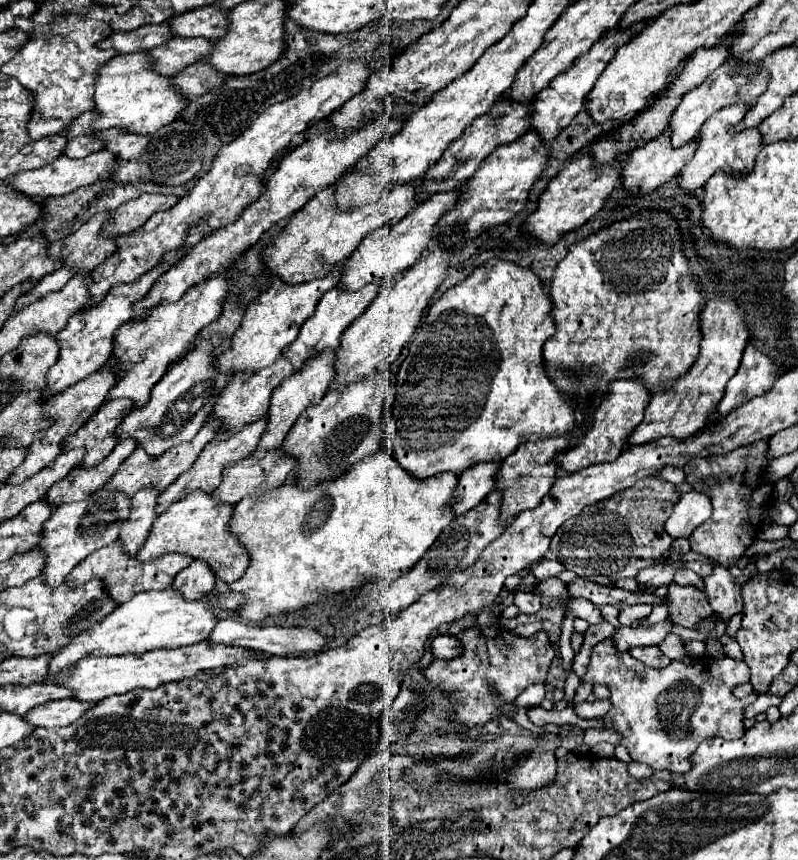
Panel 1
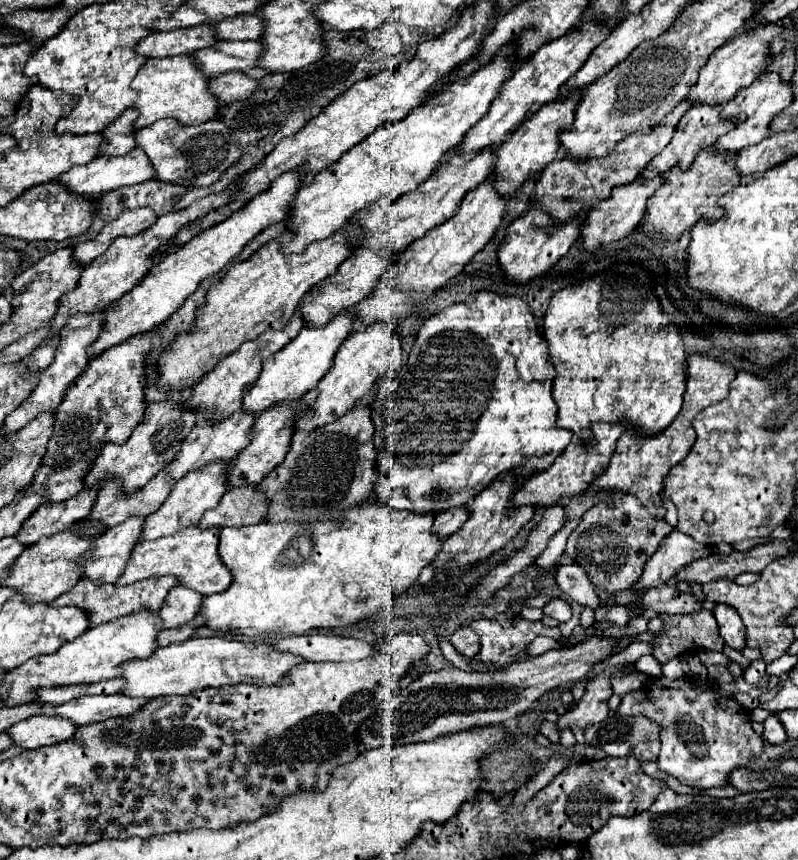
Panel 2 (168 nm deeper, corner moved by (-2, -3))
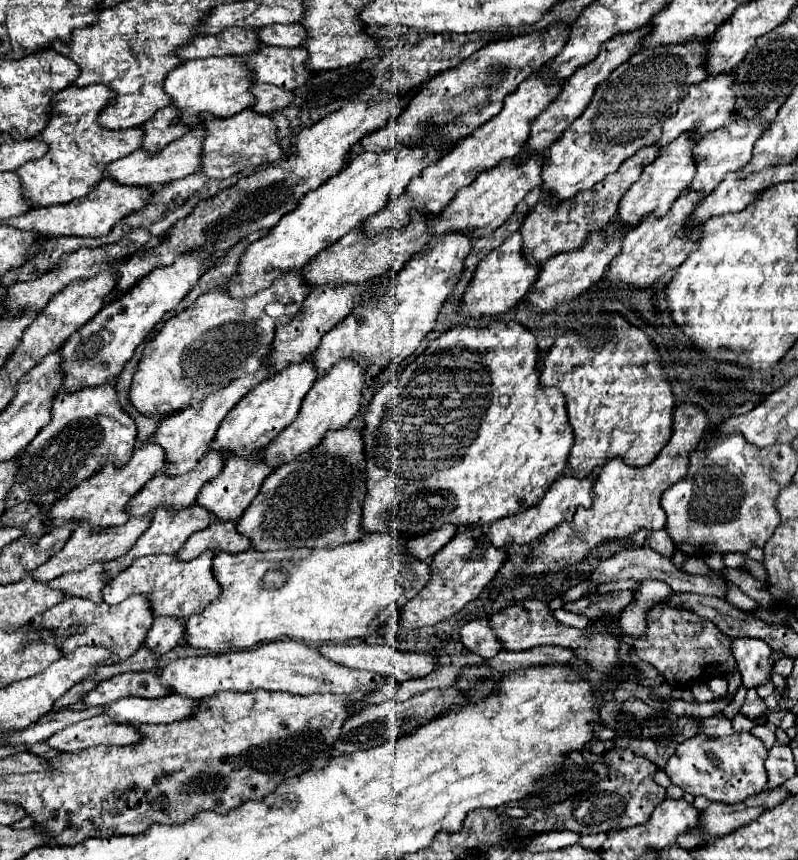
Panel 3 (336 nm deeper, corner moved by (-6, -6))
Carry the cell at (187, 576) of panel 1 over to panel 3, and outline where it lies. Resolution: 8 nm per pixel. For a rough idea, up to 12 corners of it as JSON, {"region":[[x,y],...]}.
{"region":[[155,617],[145,645],[163,655],[183,639],[181,619]]}

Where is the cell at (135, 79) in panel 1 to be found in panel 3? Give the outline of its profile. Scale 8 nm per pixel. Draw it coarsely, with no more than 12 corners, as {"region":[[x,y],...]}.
{"region":[[235,57],[183,61],[163,91],[183,123],[253,105]]}

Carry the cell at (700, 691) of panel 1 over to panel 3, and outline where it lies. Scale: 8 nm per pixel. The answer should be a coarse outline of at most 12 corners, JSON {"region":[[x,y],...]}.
{"region":[[723,713],[671,755],[677,787],[739,803],[767,787],[769,749]]}

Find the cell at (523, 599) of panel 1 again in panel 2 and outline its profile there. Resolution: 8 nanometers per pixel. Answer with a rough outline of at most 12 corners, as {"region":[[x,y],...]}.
{"region":[[555,598],[543,612],[559,622],[571,618],[571,606],[565,598]]}

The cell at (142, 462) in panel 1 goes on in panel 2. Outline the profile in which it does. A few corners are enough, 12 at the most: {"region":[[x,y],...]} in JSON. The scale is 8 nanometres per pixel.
{"region":[[159,472],[131,496],[121,484],[101,488],[91,514],[73,526],[101,522],[113,528],[127,516],[149,516],[171,492]]}

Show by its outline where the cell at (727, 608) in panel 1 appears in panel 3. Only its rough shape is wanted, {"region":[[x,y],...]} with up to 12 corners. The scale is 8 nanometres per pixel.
{"region":[[751,637],[731,639],[743,685],[771,675],[771,647]]}

